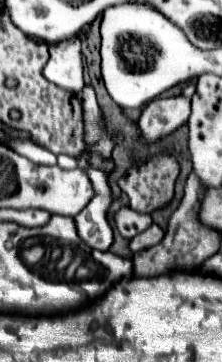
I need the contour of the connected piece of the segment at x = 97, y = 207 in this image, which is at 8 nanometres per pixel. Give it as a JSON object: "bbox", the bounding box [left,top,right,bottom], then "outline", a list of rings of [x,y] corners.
{"bbox":[75,157,113,251],"outline":[[[87,157],[79,159],[79,169],[87,171],[87,175],[93,179],[97,197],[89,203],[89,207],[85,207],[77,217],[75,217],[75,227],[77,233],[83,237],[83,241],[93,247],[93,249],[101,249],[107,251],[111,241],[113,241],[113,229],[107,221],[107,209],[111,205],[111,189],[107,185],[107,173],[103,171],[95,171],[87,165]]]}

